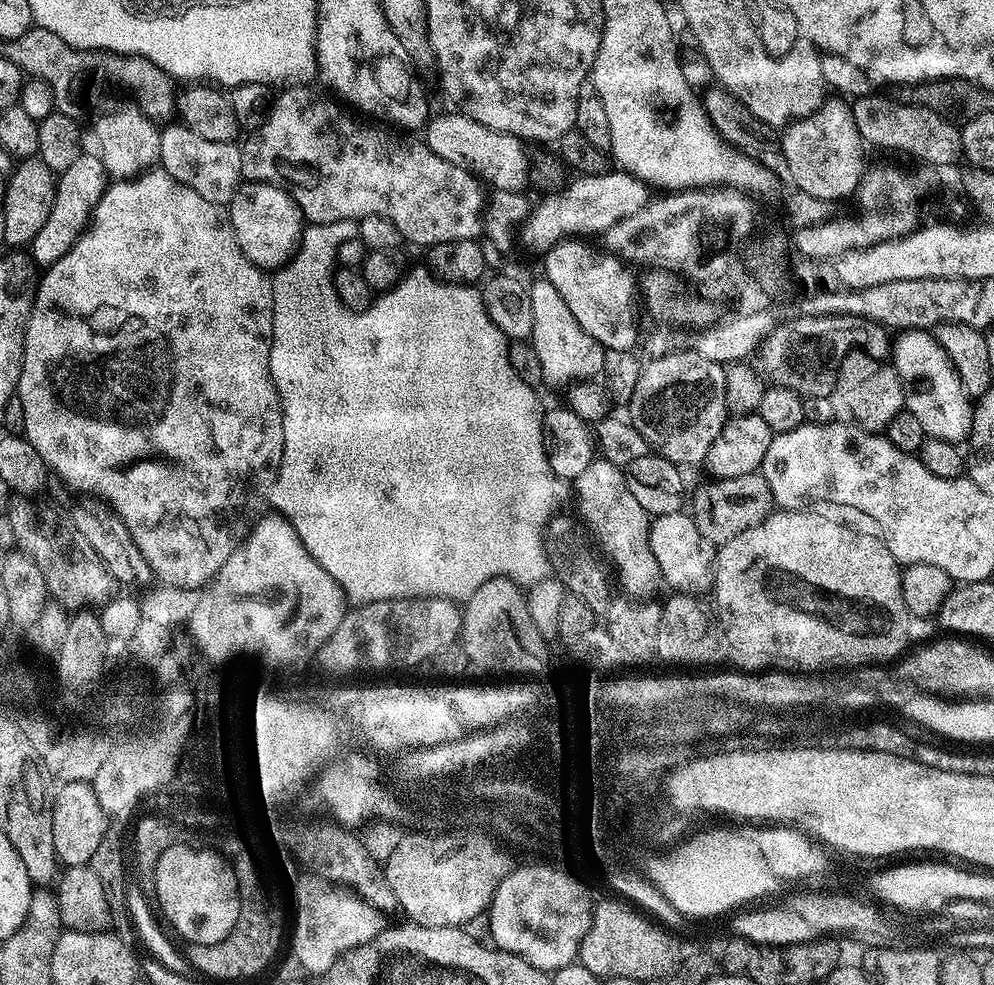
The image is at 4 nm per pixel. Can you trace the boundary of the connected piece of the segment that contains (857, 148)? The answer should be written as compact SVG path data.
M844 98L825 99L817 112L802 120L793 120L783 129L784 137L780 148L784 151L784 160L788 163L788 172L792 175L795 187L814 198L828 202L831 196L839 192L848 192L859 185L866 165L860 159L864 156L866 145L854 126L852 109Z

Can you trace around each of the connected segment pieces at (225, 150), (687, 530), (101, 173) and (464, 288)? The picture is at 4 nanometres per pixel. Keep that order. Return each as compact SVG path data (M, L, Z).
M179 122L169 123L160 133L159 167L169 172L178 182L190 186L190 190L198 190L202 198L221 206L231 205L232 195L242 183L240 154L241 149L235 143L210 142L210 138L194 134L194 130L185 128Z
M681 510L674 514L662 514L655 517L648 526L648 546L654 554L654 562L658 562L661 581L672 587L676 594L704 594L714 584L714 569L716 567L717 545L702 534L699 523L687 516L687 511Z
M87 154L80 155L66 171L59 173L54 206L50 206L50 218L46 218L42 230L38 230L30 245L30 255L37 265L47 266L58 262L58 258L62 258L62 254L66 254L70 246L74 246L80 233L88 227L92 212L98 206L109 183L110 177L102 162Z
M427 267L416 268L405 275L395 286L387 292L377 295L372 305L364 312L352 312L342 306L339 300L280 300L280 342L272 342L270 356L270 375L280 395L280 409L284 411L284 449L282 450L282 466L276 475L276 486L272 489L271 503L276 503L275 511L290 525L296 537L304 543L304 549L338 582L345 597L353 605L359 606L378 602L379 600L415 600L425 596L442 596L457 602L467 601L470 590L482 586L482 582L492 580L495 576L504 576L521 586L537 584L539 580L549 579L550 552L546 547L546 525L553 519L556 508L556 484L558 477L550 470L550 462L546 451L546 437L544 434L544 412L536 401L537 389L531 384L522 382L514 370L508 357L508 337L494 326L484 305L481 289L467 284L446 284L437 280Z

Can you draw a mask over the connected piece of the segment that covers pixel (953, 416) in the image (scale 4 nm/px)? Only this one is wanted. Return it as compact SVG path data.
M904 330L897 336L890 344L890 364L904 384L907 412L922 422L925 437L942 438L951 444L967 441L974 404L935 335L928 330Z

